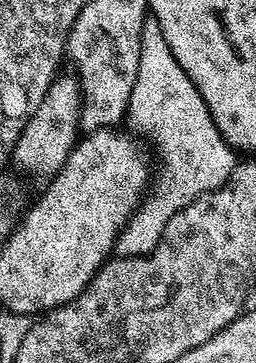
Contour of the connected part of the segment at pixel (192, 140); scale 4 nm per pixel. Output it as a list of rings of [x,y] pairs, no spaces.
[[[148,16],[141,28],[141,60],[137,64],[137,80],[133,80],[133,92],[129,96],[125,122],[132,126],[128,127],[148,147],[153,148],[157,159],[157,169],[143,201],[131,213],[130,220],[123,225],[123,230],[115,241],[114,253],[121,258],[132,258],[149,253],[159,243],[165,232],[165,224],[169,224],[171,217],[181,212],[181,208],[193,204],[201,195],[213,192],[227,183],[237,165],[237,152],[223,139],[221,132],[217,132],[217,124],[213,124],[213,116],[209,116],[209,108],[205,100],[201,100],[201,92],[197,92],[185,68],[181,68],[173,52],[169,52],[169,44],[165,44],[165,32],[161,32],[161,24],[153,16]]]

